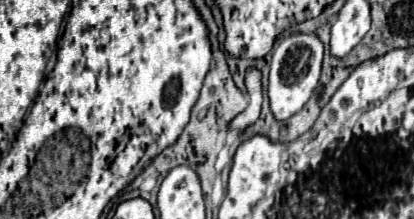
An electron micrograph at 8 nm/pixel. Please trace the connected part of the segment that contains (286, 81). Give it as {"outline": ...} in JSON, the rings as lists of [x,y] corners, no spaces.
{"outline":[[[314,32],[290,34],[276,46],[276,50],[272,52],[270,78],[268,78],[270,110],[276,116],[276,120],[288,120],[308,102],[320,80],[322,58],[324,58],[324,42]]]}

